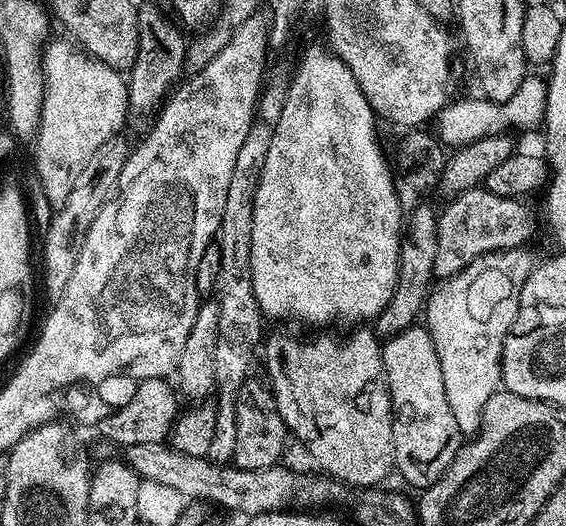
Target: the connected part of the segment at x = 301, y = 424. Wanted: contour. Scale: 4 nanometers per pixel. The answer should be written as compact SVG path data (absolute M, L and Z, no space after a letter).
M375 330L356 331L345 339L335 339L332 335L308 335L305 339L295 339L292 335L269 334L262 347L262 359L263 355L264 367L268 370L266 383L276 402L280 422L287 430L288 427L292 430L293 437L324 470L321 472L349 488L379 488L379 483L388 474L393 474L396 462L392 402L384 372L382 343Z

